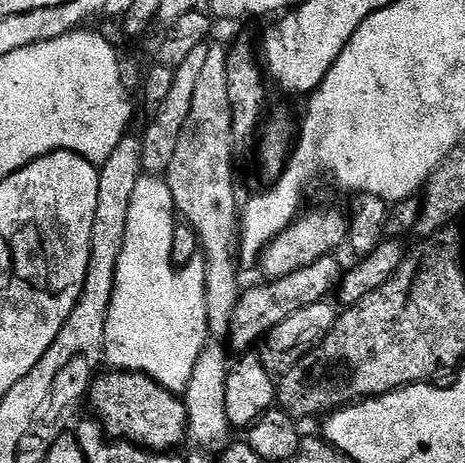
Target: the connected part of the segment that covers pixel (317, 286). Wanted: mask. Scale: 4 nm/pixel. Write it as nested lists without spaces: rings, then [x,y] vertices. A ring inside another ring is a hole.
[[[334,254],[321,257],[313,265],[305,265],[305,269],[297,269],[297,273],[289,273],[285,277],[274,281],[262,281],[256,287],[251,287],[242,292],[235,306],[235,312],[231,317],[231,330],[229,332],[229,347],[235,353],[247,353],[252,350],[251,347],[255,342],[258,344],[272,329],[277,325],[281,325],[281,321],[285,321],[285,317],[293,317],[293,313],[297,313],[305,305],[317,305],[324,302],[328,298],[327,295],[336,290],[340,285],[340,279],[343,278],[345,267],[335,260]]]

